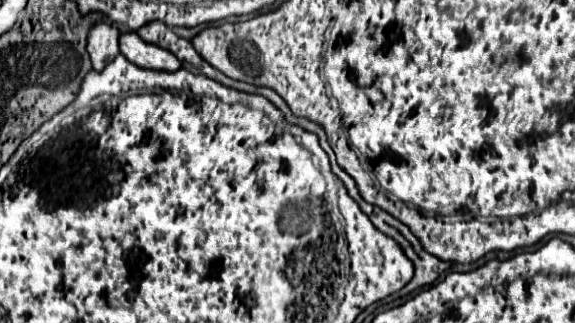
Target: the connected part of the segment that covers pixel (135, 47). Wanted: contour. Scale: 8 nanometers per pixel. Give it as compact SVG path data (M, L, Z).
M122 32L120 34L120 54L124 54L132 64L140 68L154 68L154 70L178 70L178 58L156 44L146 44L136 32Z

